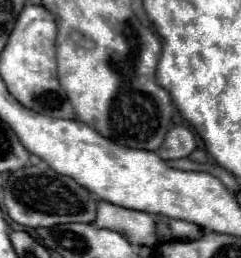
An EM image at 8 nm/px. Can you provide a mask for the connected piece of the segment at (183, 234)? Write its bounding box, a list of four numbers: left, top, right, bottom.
[169,220,201,240]

